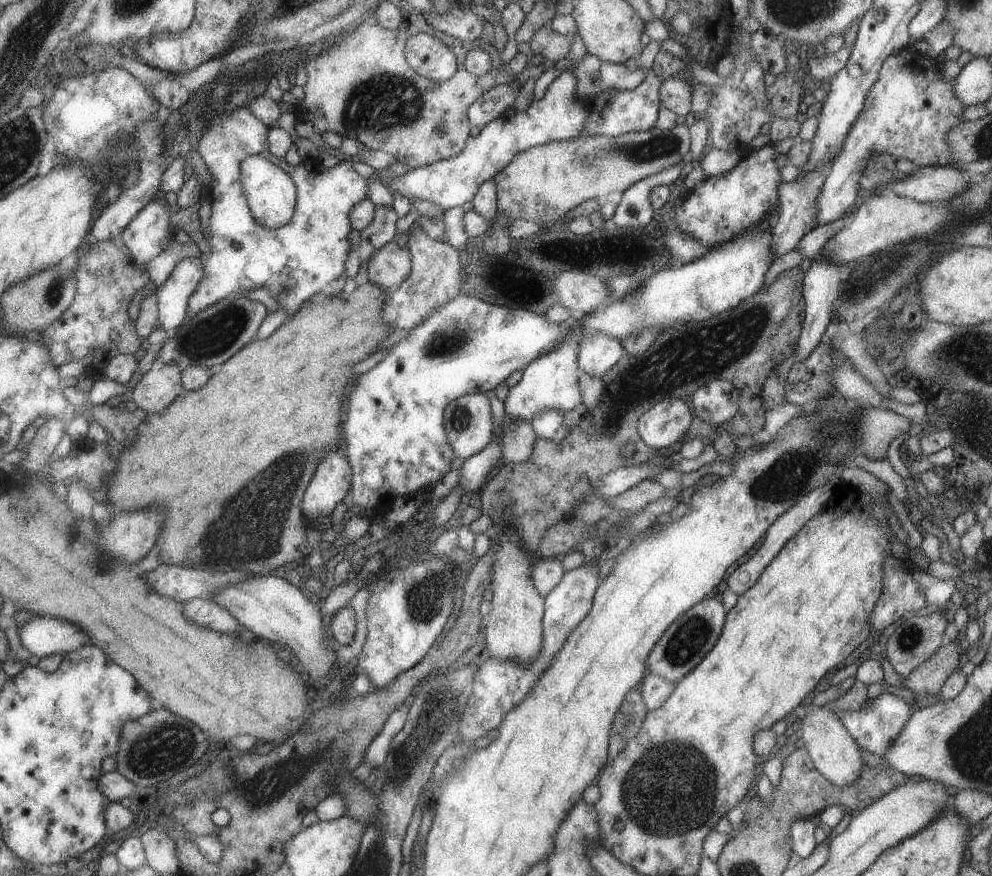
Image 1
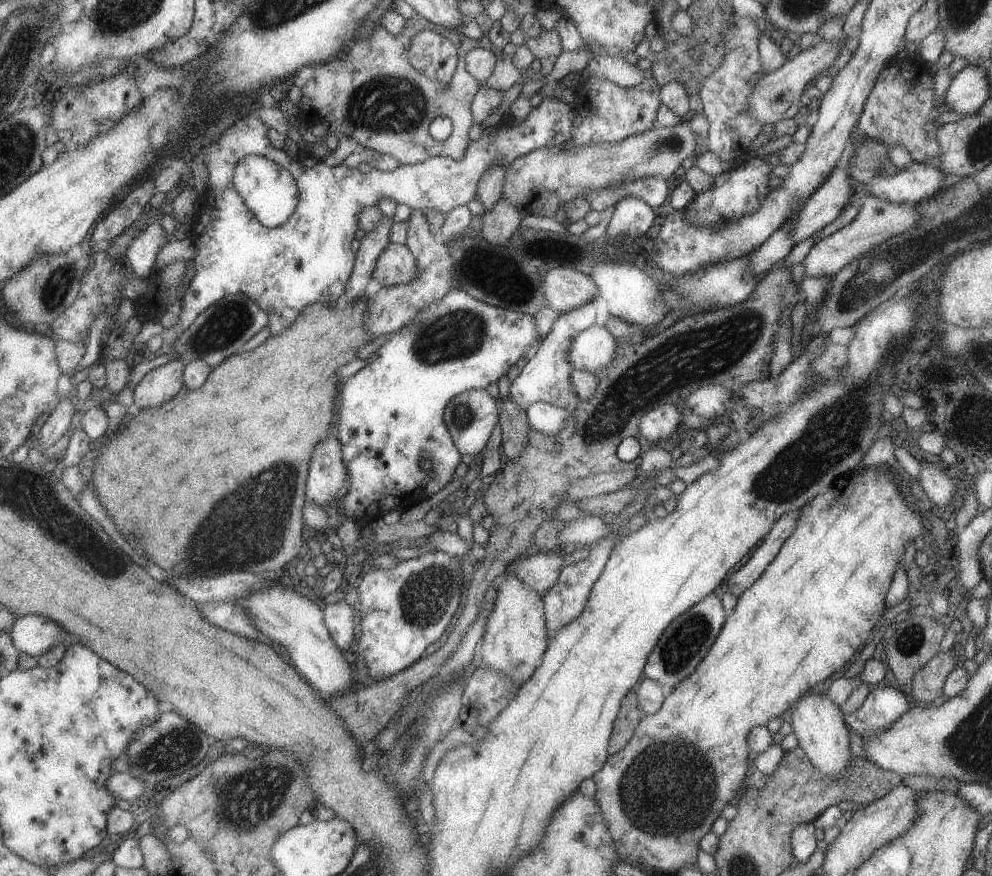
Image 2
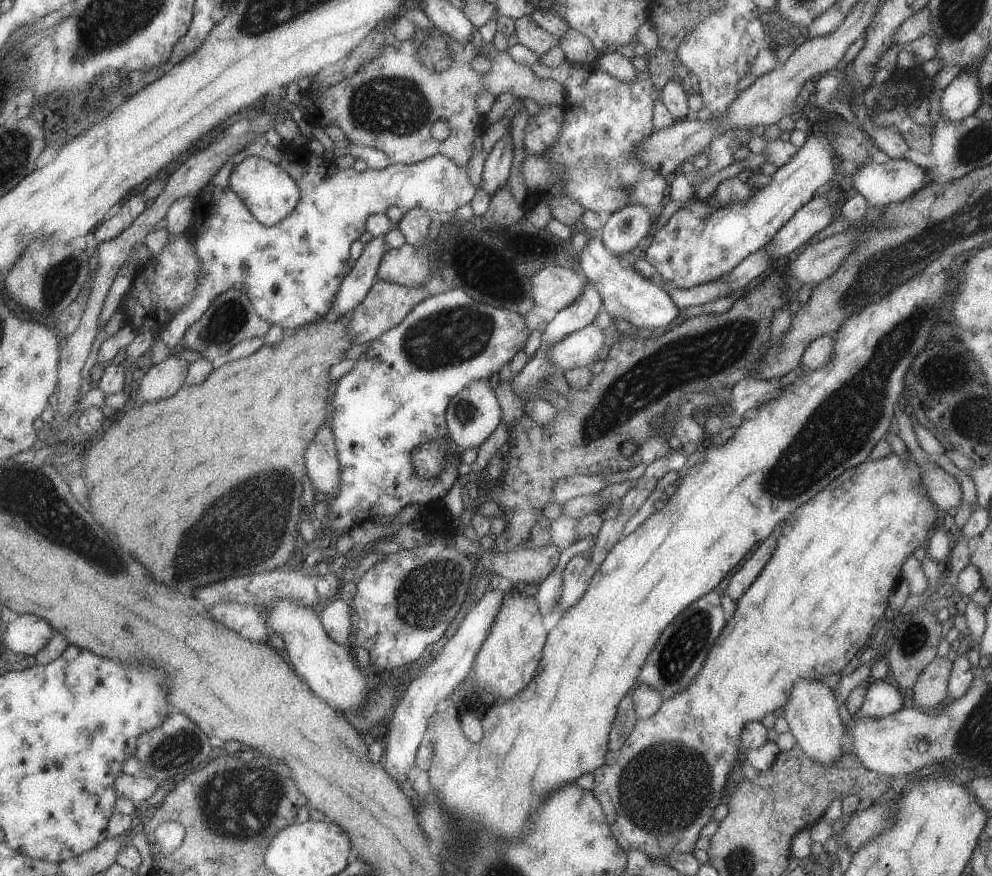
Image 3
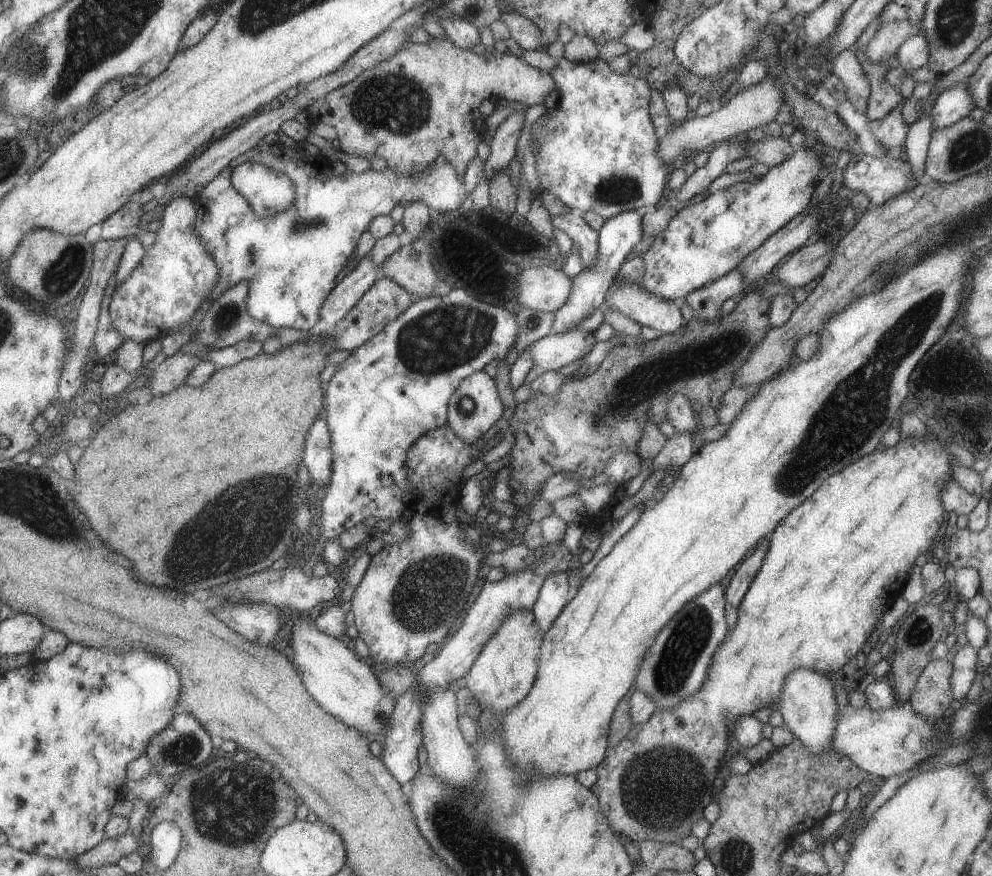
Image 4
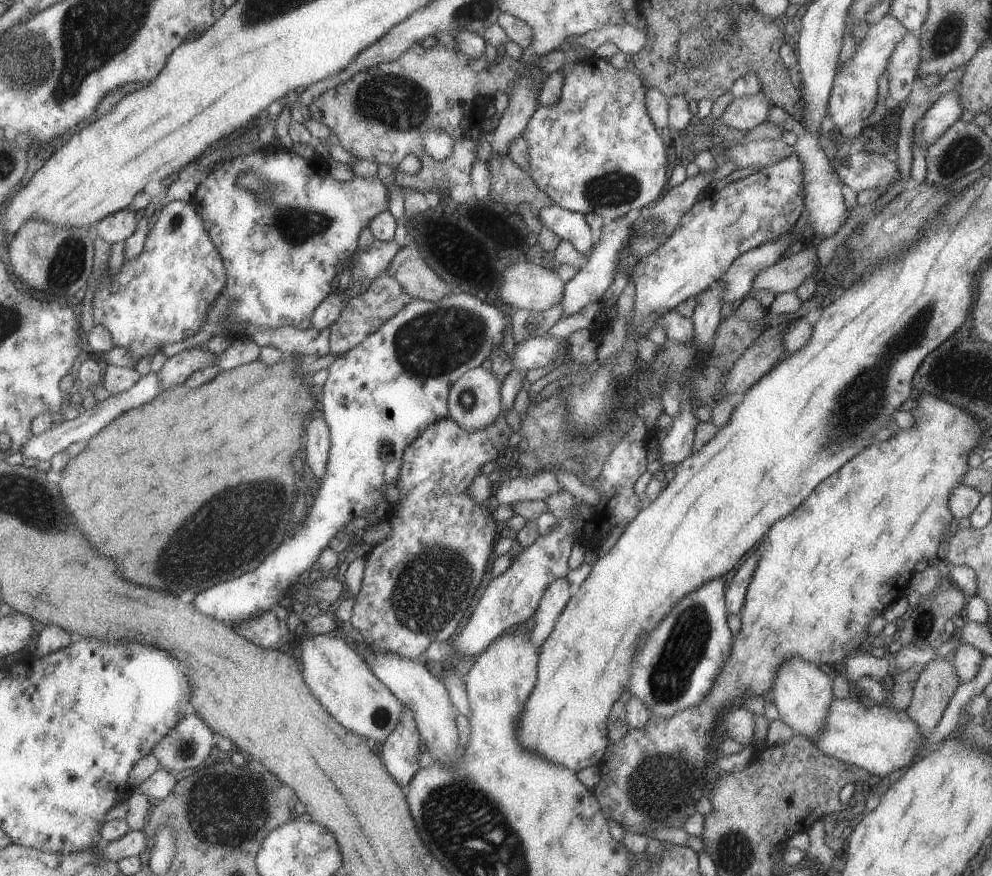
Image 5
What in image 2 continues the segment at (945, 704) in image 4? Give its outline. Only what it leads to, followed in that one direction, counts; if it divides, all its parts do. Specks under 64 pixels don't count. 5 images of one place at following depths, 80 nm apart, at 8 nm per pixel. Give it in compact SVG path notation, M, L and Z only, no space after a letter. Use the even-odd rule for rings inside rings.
M939 651L919 670L913 673L906 689L910 700L929 702L942 696L942 688L946 676L955 668L955 658L950 651Z

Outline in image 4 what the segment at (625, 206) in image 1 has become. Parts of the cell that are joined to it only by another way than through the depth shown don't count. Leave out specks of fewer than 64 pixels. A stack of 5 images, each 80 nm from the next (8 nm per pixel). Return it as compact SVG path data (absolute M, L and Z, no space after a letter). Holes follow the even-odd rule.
M637 211L623 212L623 214L617 214L617 216L604 220L598 231L595 264L583 269L574 277L575 288L569 292L569 298L565 300L565 304L554 313L555 320L550 329L551 334L567 333L568 329L573 329L583 318L587 318L593 310L604 304L607 288L616 278L625 257L642 245L641 234L641 216L637 214Z

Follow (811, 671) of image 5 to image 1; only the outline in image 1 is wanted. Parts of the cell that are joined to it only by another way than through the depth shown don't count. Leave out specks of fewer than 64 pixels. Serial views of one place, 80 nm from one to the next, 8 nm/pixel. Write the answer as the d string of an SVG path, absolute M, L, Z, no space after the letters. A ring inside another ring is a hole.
M813 704L805 707L807 713L802 720L798 720L795 726L795 739L808 752L812 765L817 772L826 778L831 784L838 787L847 787L860 777L864 768L861 759L861 750L835 713L829 706L817 707Z

